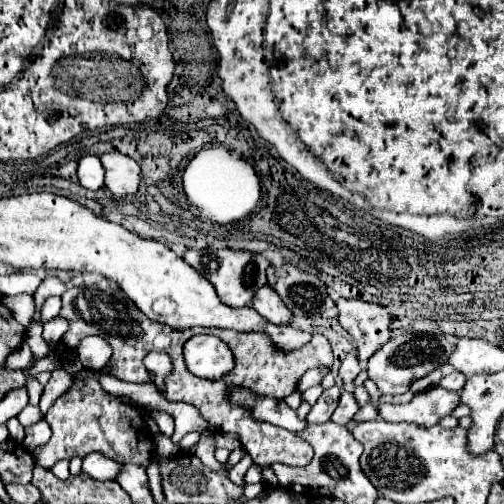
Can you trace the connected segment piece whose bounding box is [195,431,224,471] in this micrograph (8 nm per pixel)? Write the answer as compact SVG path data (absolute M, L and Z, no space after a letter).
M212 431L203 432L197 445L195 455L214 471L224 471L224 463L220 463L214 456L215 442Z

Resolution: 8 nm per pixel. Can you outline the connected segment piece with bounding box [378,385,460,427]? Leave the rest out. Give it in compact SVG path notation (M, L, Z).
M440 385L430 387L422 393L416 393L410 403L390 405L380 403L380 417L384 421L410 421L424 427L438 423L442 417L448 417L460 405L460 393L442 389Z

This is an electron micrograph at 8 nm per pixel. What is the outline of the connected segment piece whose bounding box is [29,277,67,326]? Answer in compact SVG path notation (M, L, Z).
M46 277L46 279L42 281L42 285L40 285L40 287L36 289L36 293L34 293L36 313L34 313L29 326L38 325L38 321L40 321L40 307L42 307L42 303L46 301L46 297L61 296L66 290L66 284L60 279L56 279L56 277Z

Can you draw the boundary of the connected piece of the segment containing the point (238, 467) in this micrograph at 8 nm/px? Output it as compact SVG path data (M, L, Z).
M244 455L242 457L242 461L240 463L236 463L230 471L228 471L228 477L230 477L230 481L232 483L236 483L236 485L244 485L244 473L250 469L254 465L254 461L252 461L252 457L250 455Z

